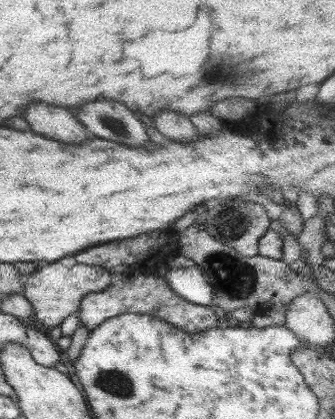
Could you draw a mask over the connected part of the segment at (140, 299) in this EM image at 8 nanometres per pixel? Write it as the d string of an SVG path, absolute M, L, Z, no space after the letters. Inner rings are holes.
M127 274L124 277L115 278L104 290L85 294L80 301L77 311L79 322L88 331L96 328L103 320L122 313L158 317L159 319L164 319L168 324L182 329L184 332L190 332L190 334L202 332L209 328L216 328L216 320L219 316L213 307L198 306L180 298L168 287L164 277L141 274L137 276Z

